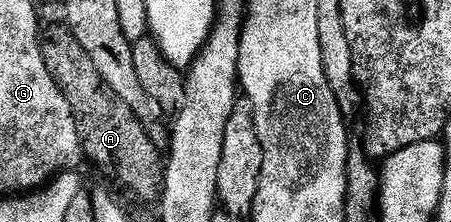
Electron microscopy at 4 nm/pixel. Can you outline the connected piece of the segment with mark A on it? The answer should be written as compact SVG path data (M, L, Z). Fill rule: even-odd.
M60 26L42 40L46 70L54 78L54 82L62 90L66 102L70 102L70 110L74 114L74 122L78 126L80 143L84 145L84 156L94 163L101 164L108 172L116 175L116 180L133 197L142 194L145 205L155 205L164 190L165 157L161 145L155 144L148 137L148 129L142 121L132 113L130 106L117 98L115 92L94 70L94 62L78 46L74 34L67 27Z

